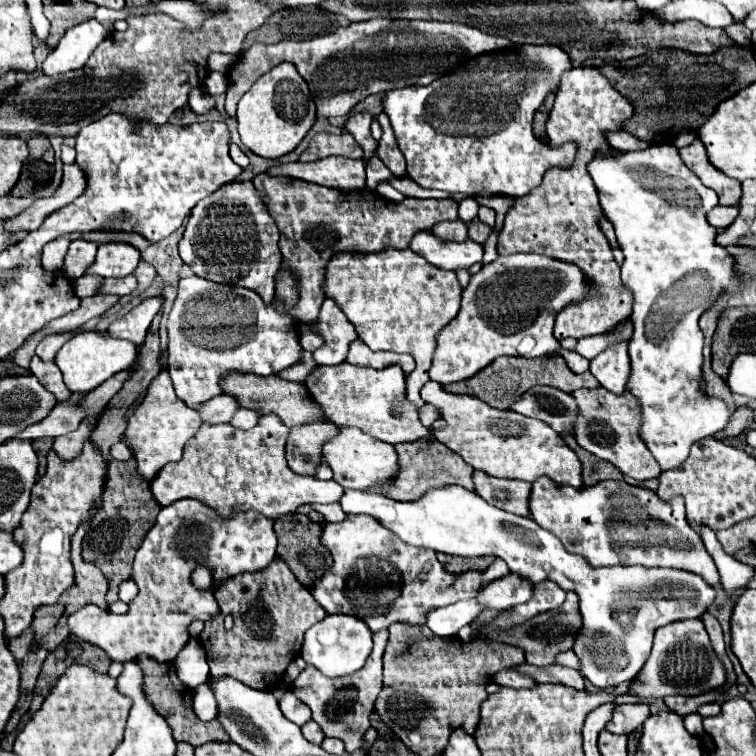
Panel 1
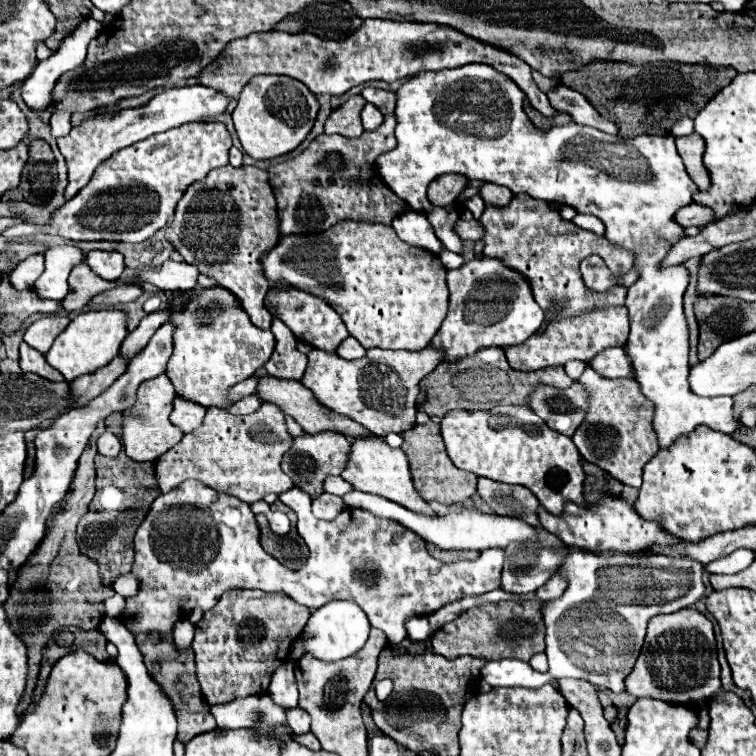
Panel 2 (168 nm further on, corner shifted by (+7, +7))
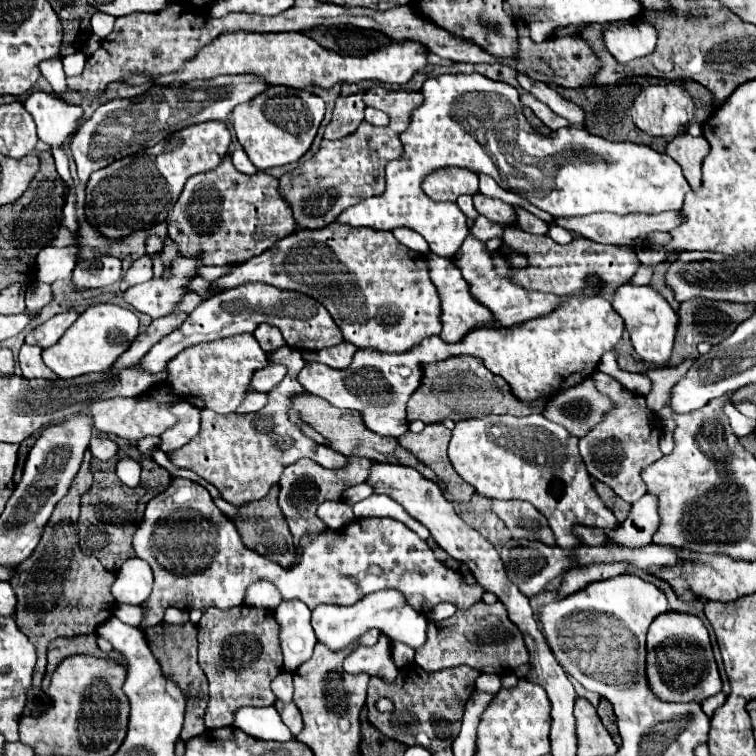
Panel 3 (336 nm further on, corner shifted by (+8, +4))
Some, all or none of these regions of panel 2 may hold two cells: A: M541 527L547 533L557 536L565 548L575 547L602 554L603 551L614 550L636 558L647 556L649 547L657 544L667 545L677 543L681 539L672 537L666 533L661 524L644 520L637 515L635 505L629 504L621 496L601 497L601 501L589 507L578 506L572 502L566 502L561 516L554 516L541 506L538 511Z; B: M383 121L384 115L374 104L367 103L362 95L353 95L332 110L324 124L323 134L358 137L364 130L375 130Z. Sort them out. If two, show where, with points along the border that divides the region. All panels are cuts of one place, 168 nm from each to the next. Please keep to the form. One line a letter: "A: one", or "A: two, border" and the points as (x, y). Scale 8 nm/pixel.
A: one
B: two, border (367, 103), (360, 111), (360, 121), (365, 129)

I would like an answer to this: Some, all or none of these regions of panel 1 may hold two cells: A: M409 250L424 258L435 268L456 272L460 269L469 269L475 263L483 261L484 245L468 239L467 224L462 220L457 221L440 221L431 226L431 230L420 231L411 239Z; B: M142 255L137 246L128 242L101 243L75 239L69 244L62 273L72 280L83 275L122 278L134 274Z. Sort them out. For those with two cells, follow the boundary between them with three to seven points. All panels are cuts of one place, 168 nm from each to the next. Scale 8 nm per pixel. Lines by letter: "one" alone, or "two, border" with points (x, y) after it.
A: two, border (430, 230), (438, 238), (444, 240), (460, 241), (467, 239)
B: two, border (98, 244), (94, 260), (84, 271), (84, 274)

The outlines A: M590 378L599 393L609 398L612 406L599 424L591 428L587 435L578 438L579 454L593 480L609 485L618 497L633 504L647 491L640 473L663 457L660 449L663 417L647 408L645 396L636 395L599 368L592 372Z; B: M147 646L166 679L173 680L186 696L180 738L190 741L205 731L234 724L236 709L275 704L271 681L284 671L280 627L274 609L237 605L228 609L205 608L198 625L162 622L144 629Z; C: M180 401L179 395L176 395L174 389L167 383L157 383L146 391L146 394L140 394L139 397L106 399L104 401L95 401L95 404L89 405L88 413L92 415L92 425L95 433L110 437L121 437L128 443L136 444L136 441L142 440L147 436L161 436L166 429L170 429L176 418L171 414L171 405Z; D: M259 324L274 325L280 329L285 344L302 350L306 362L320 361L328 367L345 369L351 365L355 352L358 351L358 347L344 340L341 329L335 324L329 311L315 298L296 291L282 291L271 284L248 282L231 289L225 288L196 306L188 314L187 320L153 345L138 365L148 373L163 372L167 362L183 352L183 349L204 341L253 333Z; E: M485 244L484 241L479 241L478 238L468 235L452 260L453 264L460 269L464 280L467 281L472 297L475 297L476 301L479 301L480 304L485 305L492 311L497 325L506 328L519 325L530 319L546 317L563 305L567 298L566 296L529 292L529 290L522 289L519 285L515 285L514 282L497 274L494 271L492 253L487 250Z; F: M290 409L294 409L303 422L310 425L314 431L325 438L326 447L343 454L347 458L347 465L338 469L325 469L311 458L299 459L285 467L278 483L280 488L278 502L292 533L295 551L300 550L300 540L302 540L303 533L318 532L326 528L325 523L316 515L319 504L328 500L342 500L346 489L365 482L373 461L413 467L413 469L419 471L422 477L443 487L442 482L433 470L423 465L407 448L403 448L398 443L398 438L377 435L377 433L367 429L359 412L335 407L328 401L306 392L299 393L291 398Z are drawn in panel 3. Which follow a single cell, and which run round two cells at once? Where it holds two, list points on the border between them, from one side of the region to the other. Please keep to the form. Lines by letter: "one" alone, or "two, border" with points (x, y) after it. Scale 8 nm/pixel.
A: one
B: two, border (196, 625), (197, 661), (207, 682), (208, 701), (203, 715), (207, 730)
C: one
D: two, border (343, 340), (330, 347), (318, 350), (302, 350)
E: one
F: two, border (346, 457), (349, 455), (365, 456), (372, 461)

